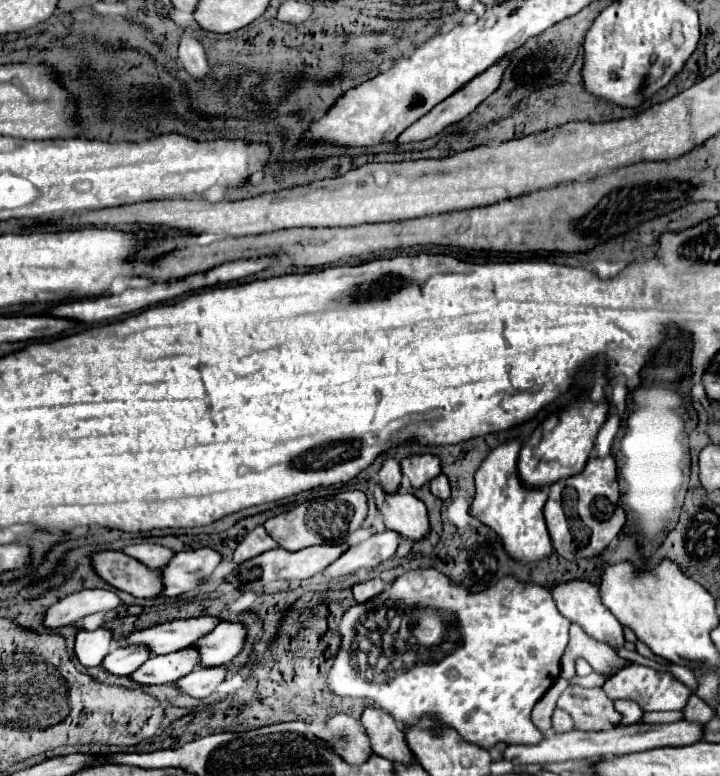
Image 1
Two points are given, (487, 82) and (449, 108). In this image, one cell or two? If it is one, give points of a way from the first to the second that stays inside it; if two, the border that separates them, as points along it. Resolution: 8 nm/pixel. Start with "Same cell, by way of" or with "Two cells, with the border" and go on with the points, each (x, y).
Same cell, by way of (452, 108)

